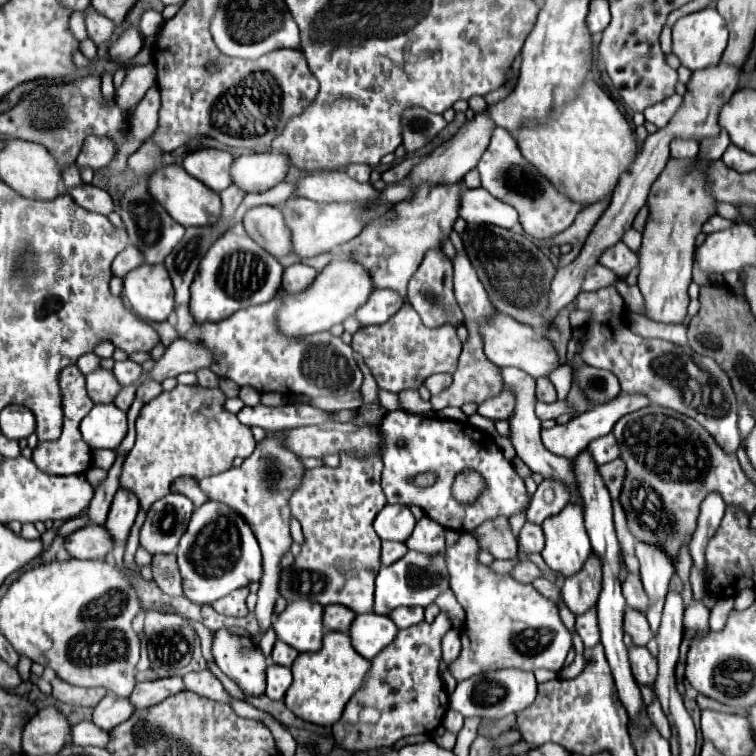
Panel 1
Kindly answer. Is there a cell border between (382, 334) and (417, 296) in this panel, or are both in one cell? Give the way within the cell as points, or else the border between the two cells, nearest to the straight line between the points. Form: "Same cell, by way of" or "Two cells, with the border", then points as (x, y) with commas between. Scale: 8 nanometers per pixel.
Two cells, with the border (406, 300), (418, 312), (424, 326), (428, 328), (437, 328), (443, 325), (457, 327)

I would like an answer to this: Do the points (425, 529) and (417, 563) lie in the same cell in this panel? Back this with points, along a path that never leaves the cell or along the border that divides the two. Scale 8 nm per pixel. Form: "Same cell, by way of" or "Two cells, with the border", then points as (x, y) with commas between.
Two cells, with the border (409, 550), (415, 550), (417, 551), (417, 553), (426, 553), (429, 556), (444, 553)

